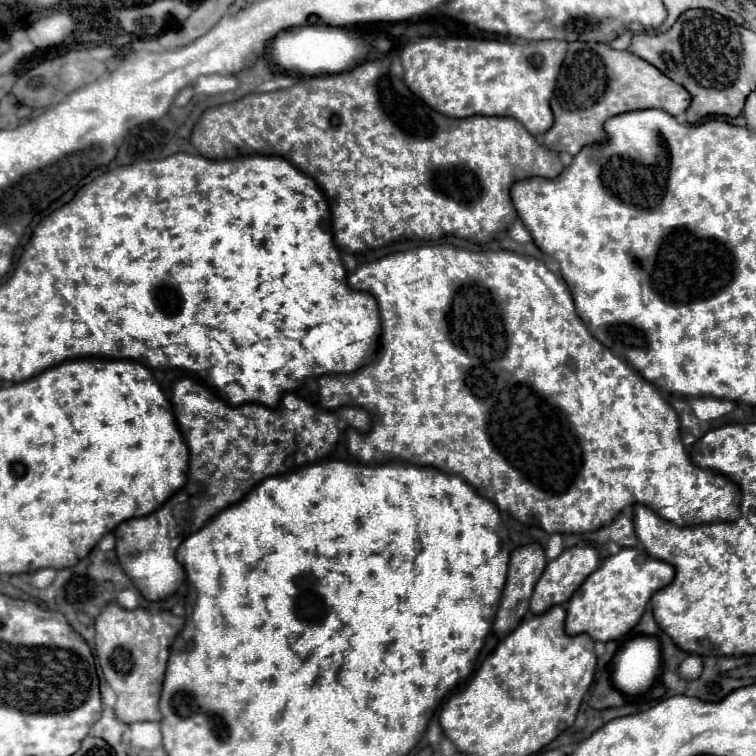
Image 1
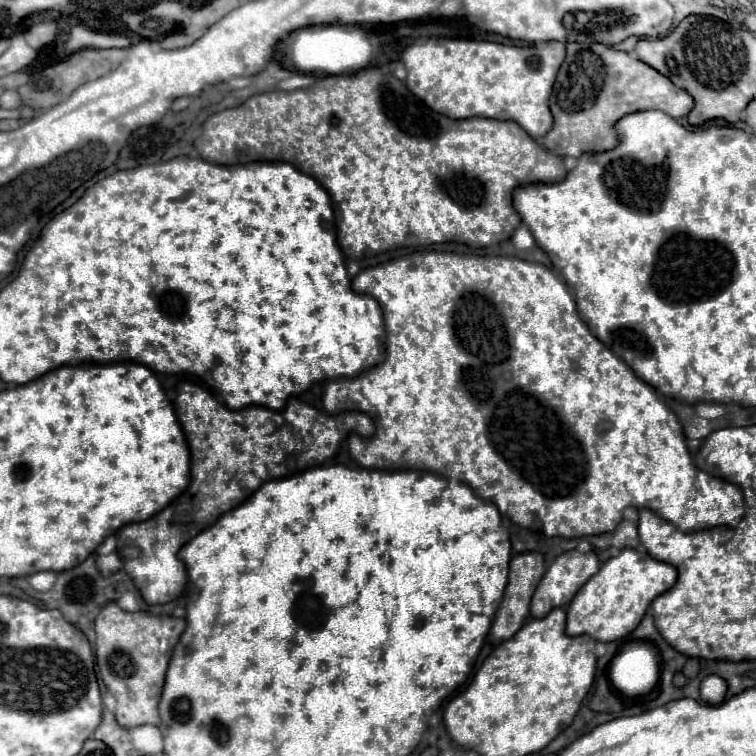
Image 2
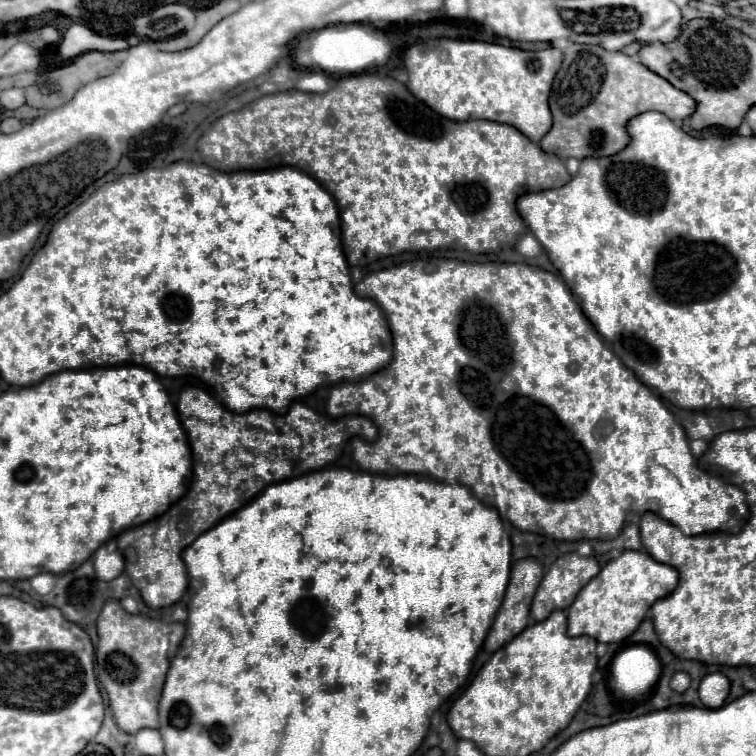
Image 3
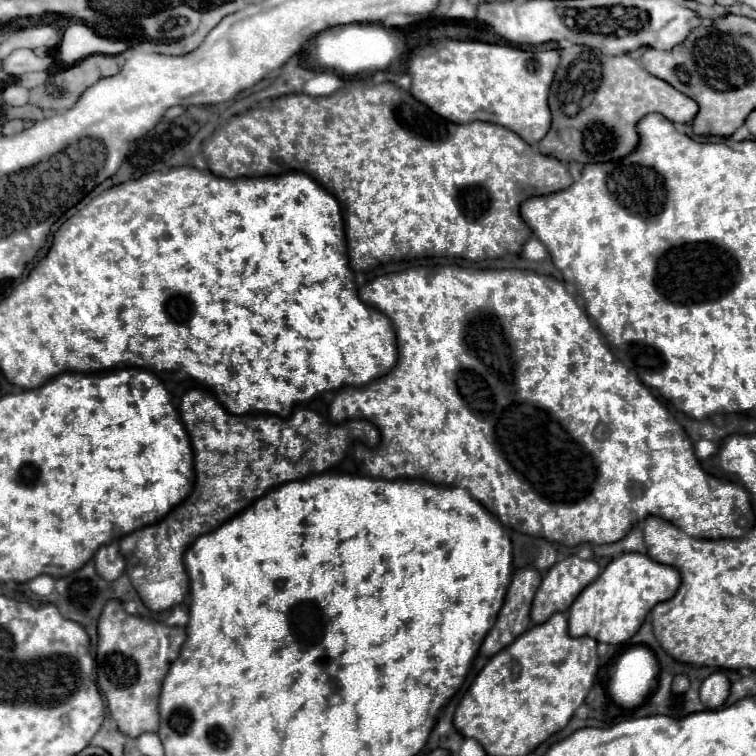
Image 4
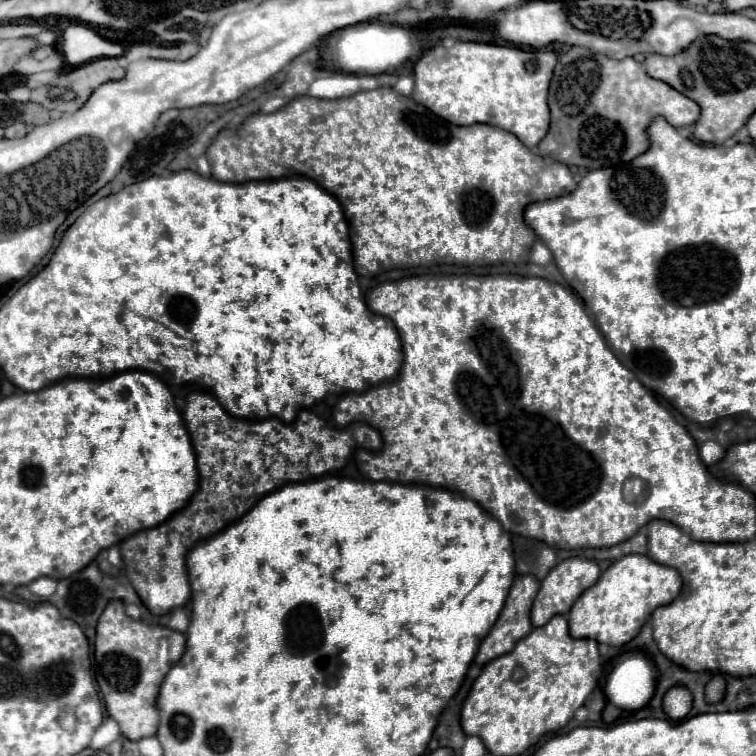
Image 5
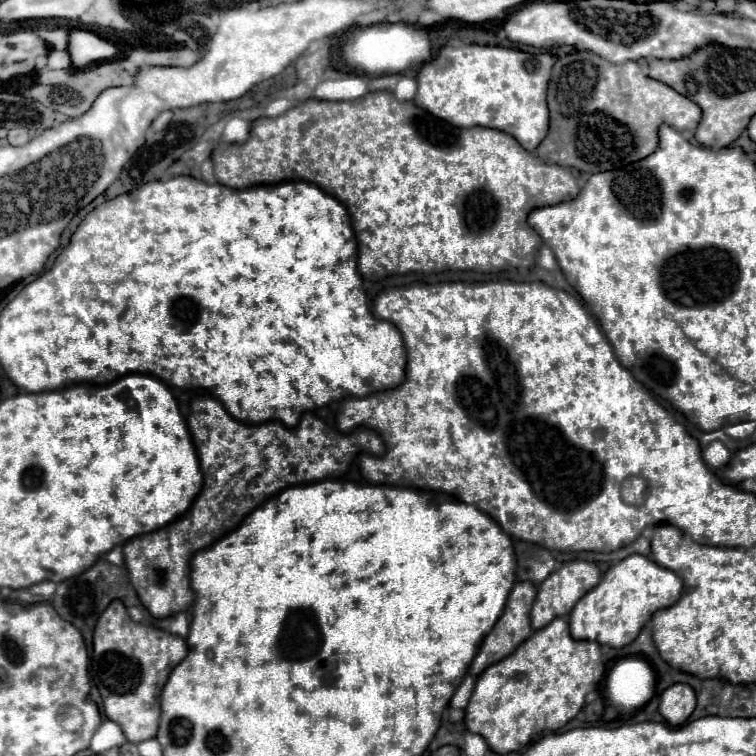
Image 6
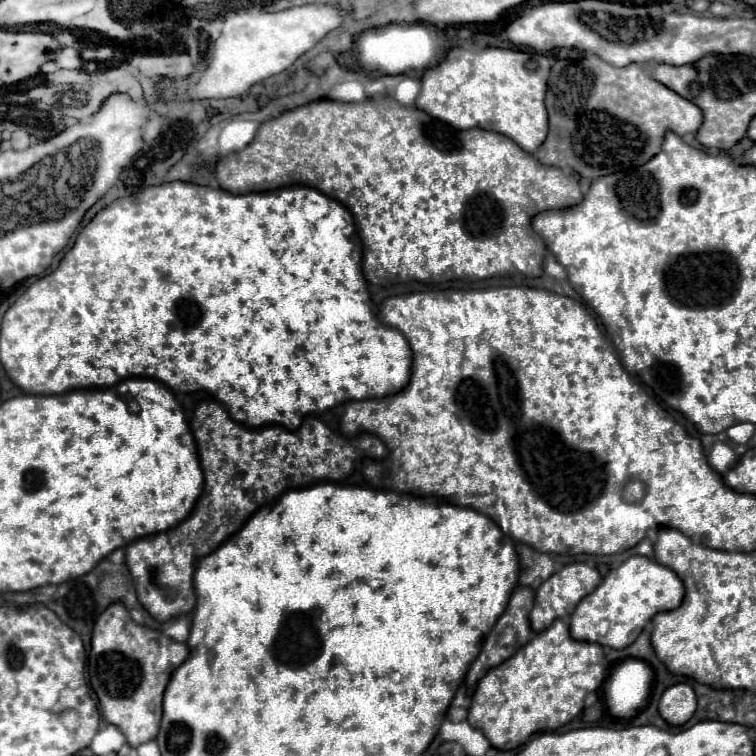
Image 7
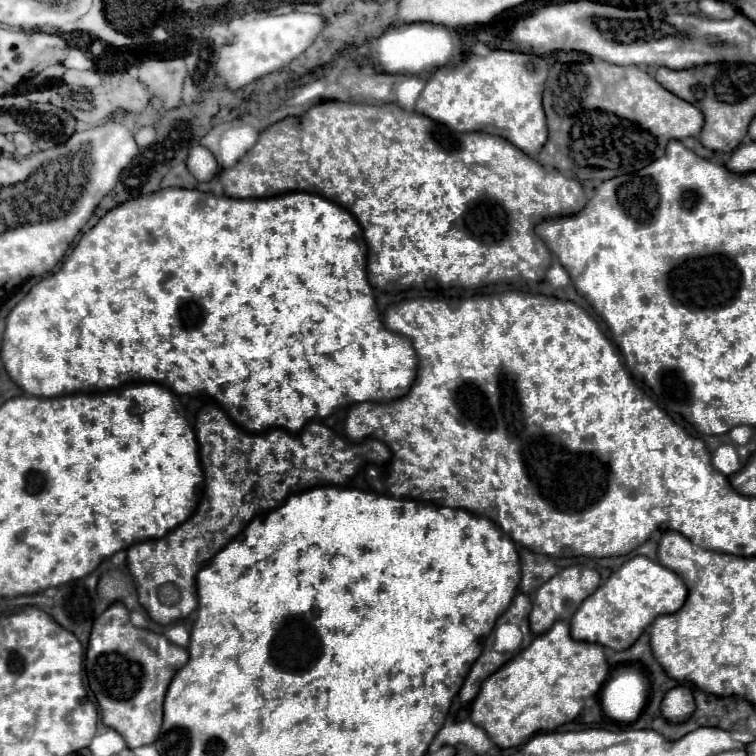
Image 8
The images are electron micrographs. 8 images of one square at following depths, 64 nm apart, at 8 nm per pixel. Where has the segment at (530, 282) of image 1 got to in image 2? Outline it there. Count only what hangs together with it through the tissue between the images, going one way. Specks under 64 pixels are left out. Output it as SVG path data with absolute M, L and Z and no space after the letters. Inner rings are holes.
M414 252L410 256L402 256L390 260L386 264L378 264L374 268L362 270L354 280L352 288L360 294L374 296L384 314L386 326L386 358L374 368L354 376L354 378L336 378L324 384L324 408L328 414L338 414L344 410L360 410L366 412L374 422L374 436L360 438L350 436L350 454L364 468L376 470L400 470L400 468L416 468L430 470L436 474L444 474L446 478L456 478L472 486L472 490L498 506L498 510L510 516L516 524L532 530L542 530L546 536L562 536L562 538L578 538L610 532L622 520L622 512L626 506L634 508L650 508L664 520L676 524L682 532L696 532L714 526L736 526L744 516L744 496L742 490L724 480L710 476L694 466L690 452L686 448L682 426L676 414L660 400L656 390L640 380L634 370L616 358L592 332L586 322L578 316L576 302L568 292L566 282L562 282L550 268L544 264L526 262L512 256L472 256L472 254L456 254L456 252Z

